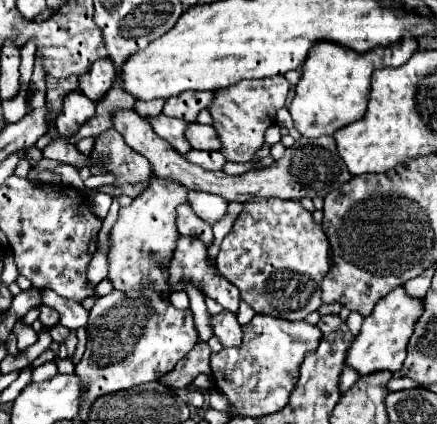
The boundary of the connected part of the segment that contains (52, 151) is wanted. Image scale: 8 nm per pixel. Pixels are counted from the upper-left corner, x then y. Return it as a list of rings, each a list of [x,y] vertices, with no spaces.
[[[57,140],[57,142],[49,142],[47,148],[43,148],[43,156],[51,158],[51,160],[59,160],[65,164],[71,164],[75,168],[85,168],[89,166],[89,156],[79,152],[75,146],[71,146],[65,140]]]

